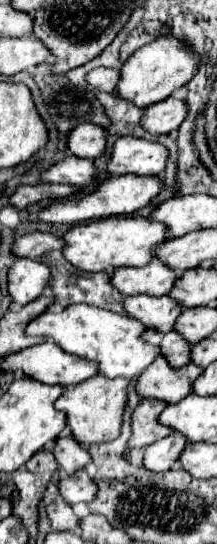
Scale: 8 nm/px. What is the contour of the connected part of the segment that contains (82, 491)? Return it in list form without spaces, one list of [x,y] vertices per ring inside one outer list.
[[[79,470],[73,476],[59,480],[59,492],[69,504],[77,504],[77,502],[91,502],[95,492],[99,492],[99,488],[85,470]]]

